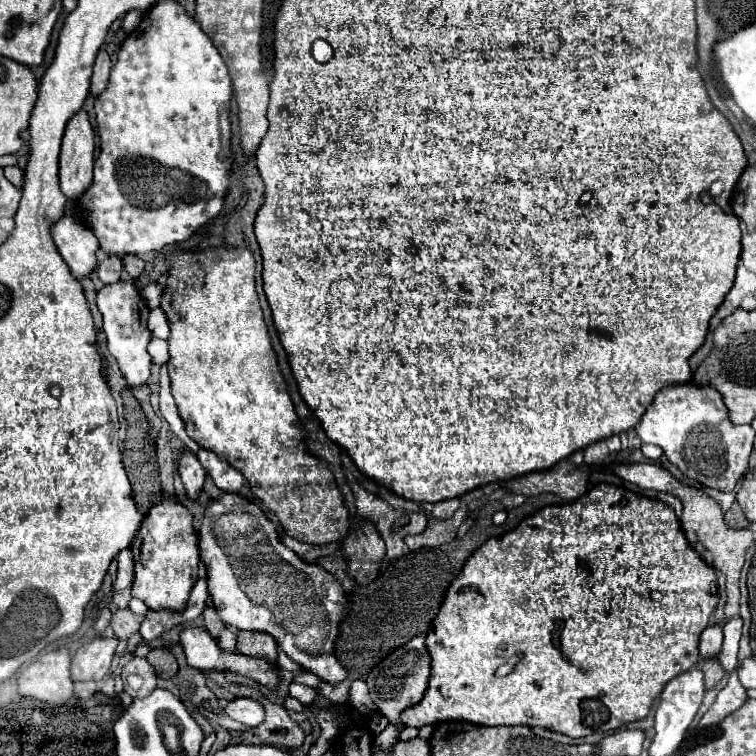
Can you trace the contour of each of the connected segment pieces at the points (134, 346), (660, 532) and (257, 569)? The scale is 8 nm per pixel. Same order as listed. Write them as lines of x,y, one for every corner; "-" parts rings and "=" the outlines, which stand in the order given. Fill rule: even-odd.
123,280
115,284
107,284
97,292
97,306
103,314
103,330
107,334
107,348
115,356
119,370
123,372
127,384
131,388
143,386
151,374
151,356
147,354
151,332
147,328
149,308
139,296
137,286
131,282
123,282
=
597,484
587,494
579,496
573,502
563,502
561,498
553,502
543,500
543,506
519,522
517,528
505,532
499,538
489,538
471,558
465,562
457,578
451,582
443,606
433,622
433,630
427,634
427,648
431,652
431,680
425,698
413,706
407,708
401,714
401,722
405,726
427,726
435,722
447,722
447,720
465,720
479,726
541,726
553,732
561,732
571,738
583,738
595,732
611,732
617,730
623,724
641,720
649,714
649,708
653,700
663,692
663,686
667,680
675,678
681,670
689,670
699,662
699,638
701,632
707,628
709,618
713,610
717,608
719,594
717,594
717,576
715,570
703,562
691,550
681,524
667,504
659,500
651,500
647,496
639,496
635,492
629,492
625,488
613,486
613,484
-
515,652
523,652
523,662
515,666
513,672
507,676
497,676
497,668
505,664
=
227,492
227,494
223,494
221,498
211,500
211,502
205,506
205,512
207,512
207,514
201,518
201,528
199,528
199,532
197,532
197,540
199,540
201,560
203,560
205,568
207,568
207,588
209,588
209,594
211,594
211,600
213,600
213,606
215,606
219,618
221,618
227,626
233,626
233,628
237,628
237,630
259,630
259,632
269,632
269,634
275,638
275,642
279,644
279,648
283,648
301,668
305,668
305,670
317,674
319,678
323,678
323,680
329,682
329,684
339,684
341,680
345,680
345,678
347,678
347,670
343,670
343,666
337,662
337,658
335,658
335,654
333,654
333,642
335,642
335,638
339,636
339,618
341,618
341,614
343,614
343,606
347,606
347,598
343,598
343,594
345,594
343,588
341,588
335,580
331,580
331,576
329,576
321,566
317,566
317,564
307,564
307,562
303,562
295,552
291,552
289,548
285,548
285,546
281,544
281,540
279,540
279,534
277,534
275,524
263,514
263,510
259,508
259,504
255,504
253,500
249,500
249,498
241,496
241,494
229,494
229,492

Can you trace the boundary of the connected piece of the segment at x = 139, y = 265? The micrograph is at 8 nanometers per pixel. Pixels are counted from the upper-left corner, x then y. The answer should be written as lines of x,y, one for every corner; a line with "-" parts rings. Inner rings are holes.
125,256
123,264
125,264
125,270
129,272
131,278
137,278
145,268
145,262
139,256

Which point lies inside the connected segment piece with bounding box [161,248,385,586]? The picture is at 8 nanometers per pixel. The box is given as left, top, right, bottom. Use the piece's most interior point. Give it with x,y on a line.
225,379

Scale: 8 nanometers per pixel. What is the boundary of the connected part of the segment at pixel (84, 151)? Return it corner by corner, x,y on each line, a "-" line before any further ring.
79,110
65,128
59,154
61,192
69,200
77,200
93,182
93,138
87,112

